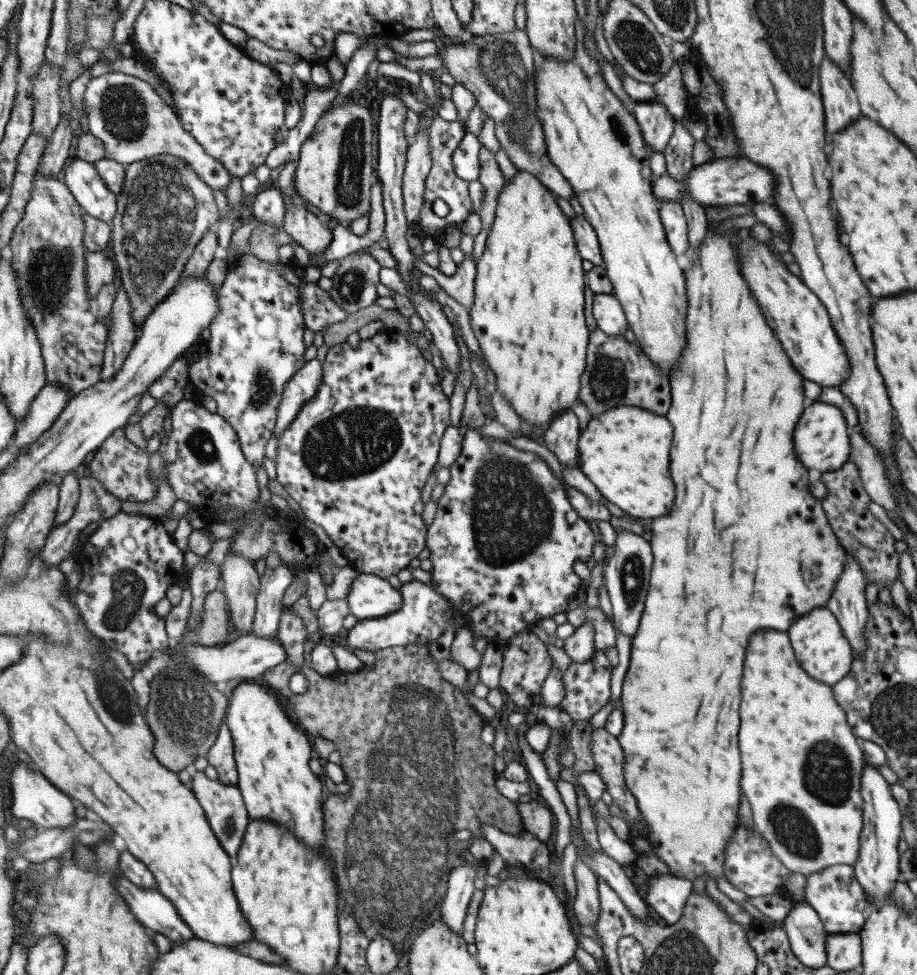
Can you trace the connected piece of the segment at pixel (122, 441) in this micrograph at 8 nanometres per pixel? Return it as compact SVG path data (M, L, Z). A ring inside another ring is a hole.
M117 430L104 441L101 448L89 460L91 475L108 488L108 491L127 501L134 496L137 501L146 503L157 496L157 484L151 481L149 454L145 449L139 449L131 440L125 438L125 430Z

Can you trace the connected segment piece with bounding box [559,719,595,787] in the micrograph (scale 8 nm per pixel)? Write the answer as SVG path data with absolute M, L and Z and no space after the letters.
M577 720L572 724L568 733L569 745L574 754L574 761L570 768L561 769L559 779L579 786L576 776L585 771L592 771L595 768L591 756L590 738L593 727L589 720Z

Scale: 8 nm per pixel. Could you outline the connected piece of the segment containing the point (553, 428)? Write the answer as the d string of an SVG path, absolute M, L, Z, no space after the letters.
M571 409L559 411L544 428L544 446L555 455L562 467L577 468L577 441L580 434L577 418Z

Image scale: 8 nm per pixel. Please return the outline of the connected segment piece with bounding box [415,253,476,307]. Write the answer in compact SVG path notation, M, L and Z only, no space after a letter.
M464 254L459 264L456 264L454 275L445 275L420 259L415 261L415 269L423 275L429 275L435 279L444 292L459 304L469 306L473 302L474 276L476 262L470 254Z

